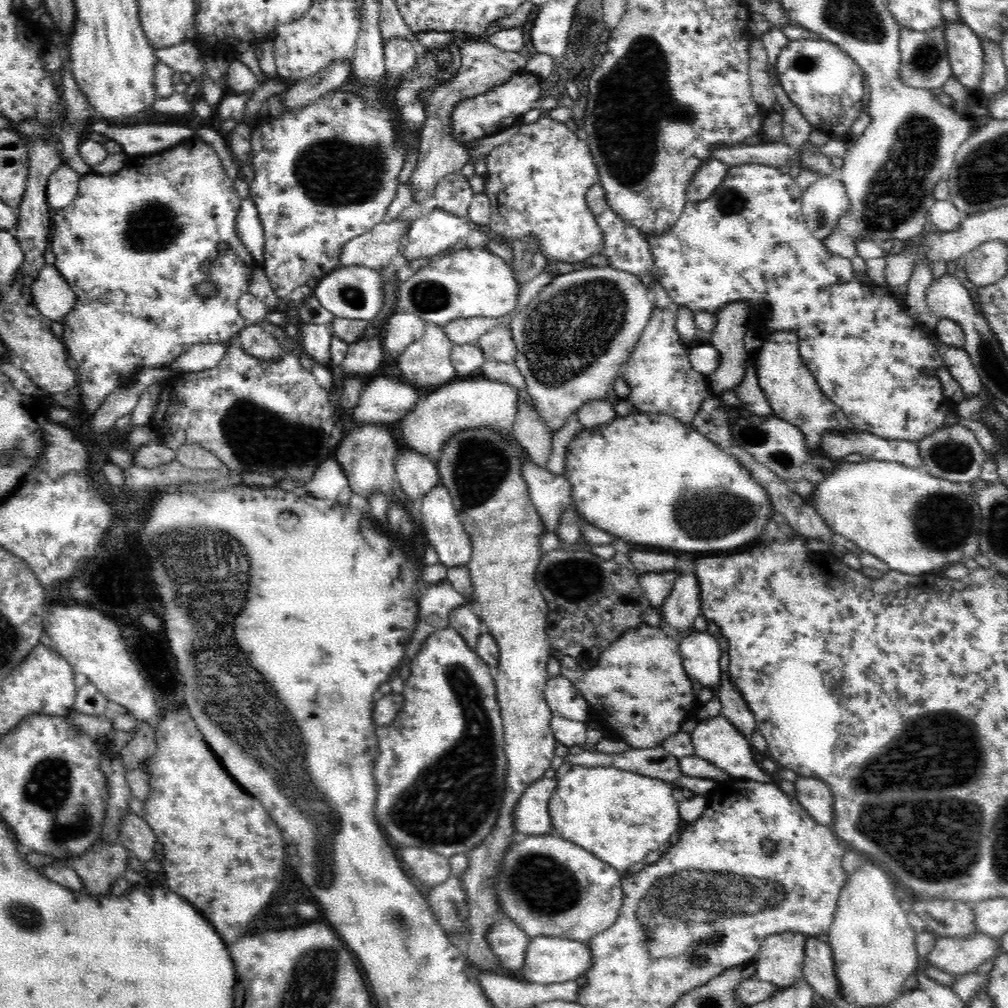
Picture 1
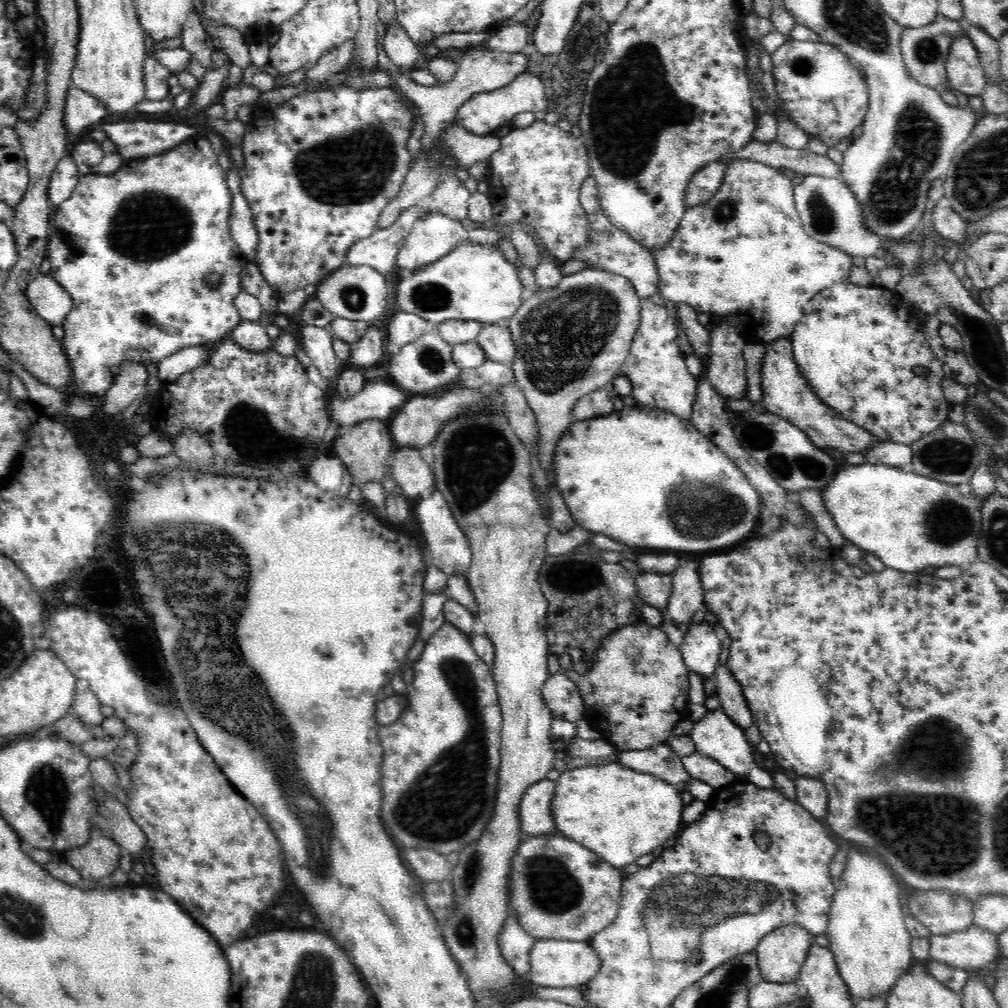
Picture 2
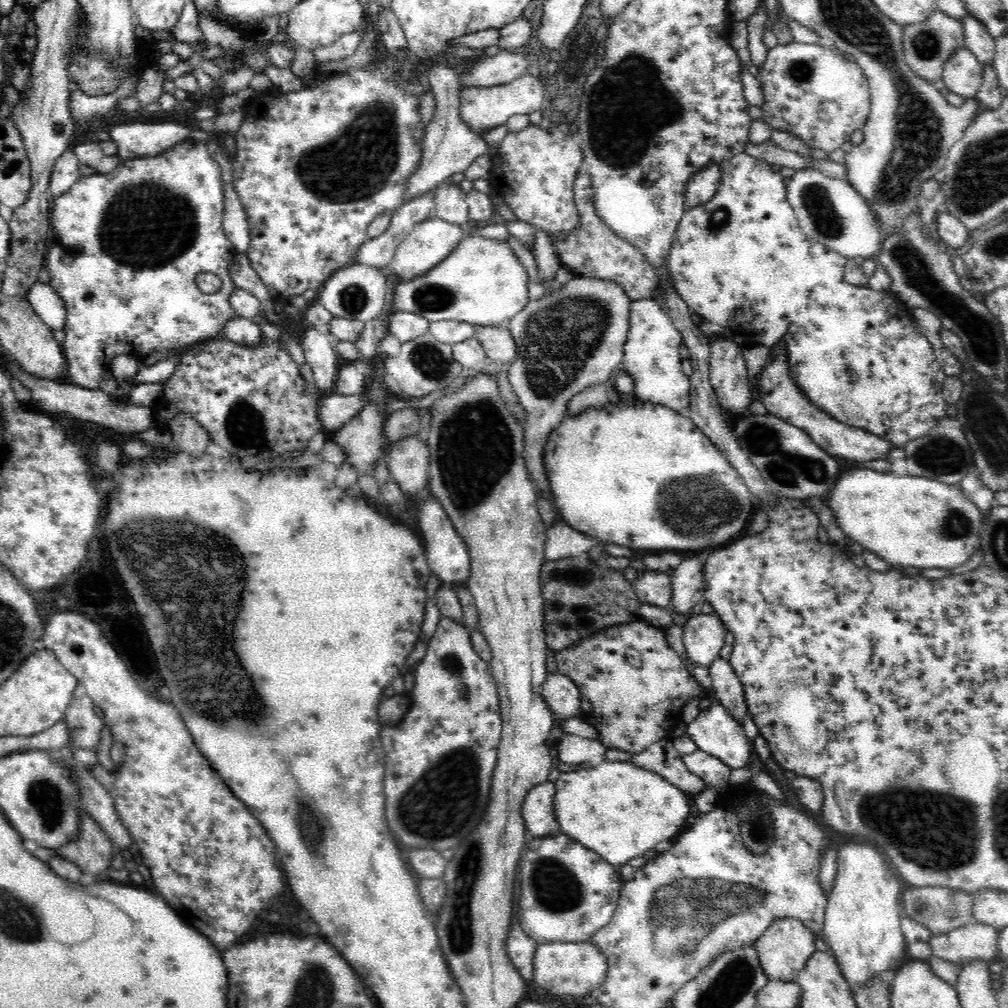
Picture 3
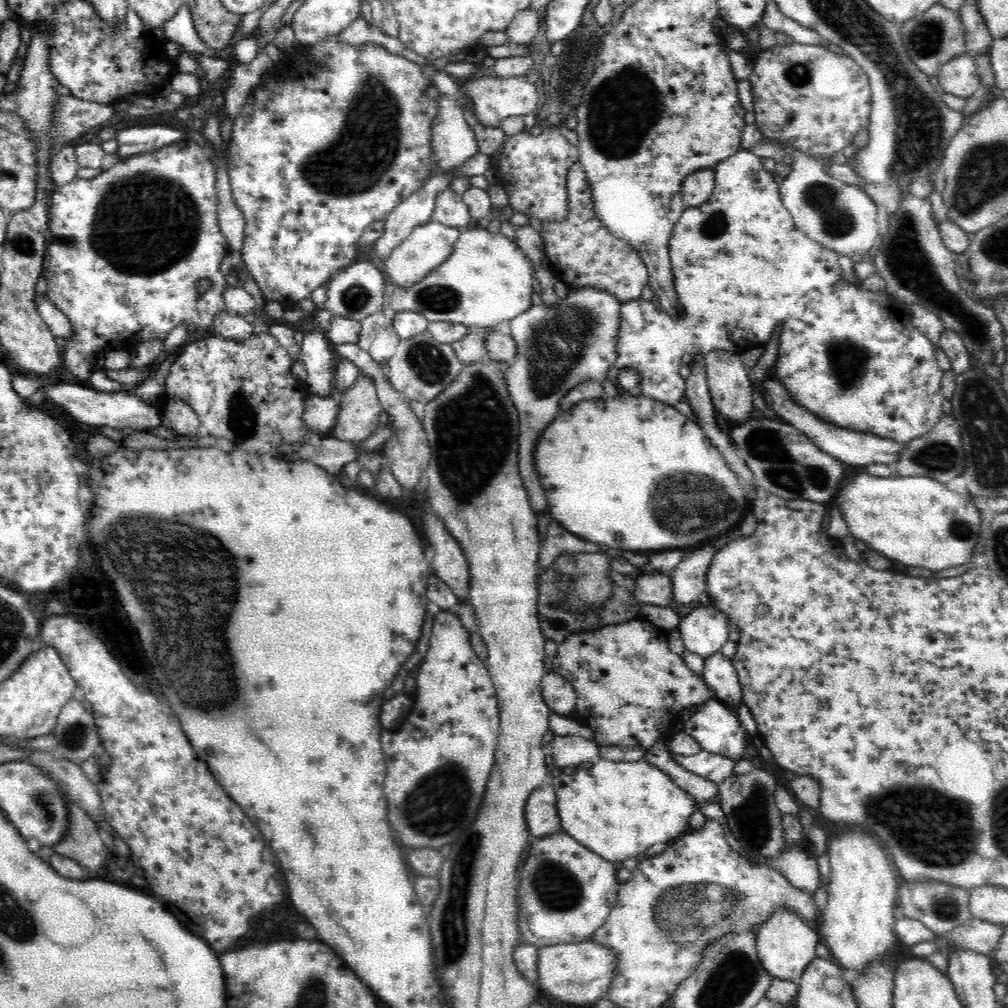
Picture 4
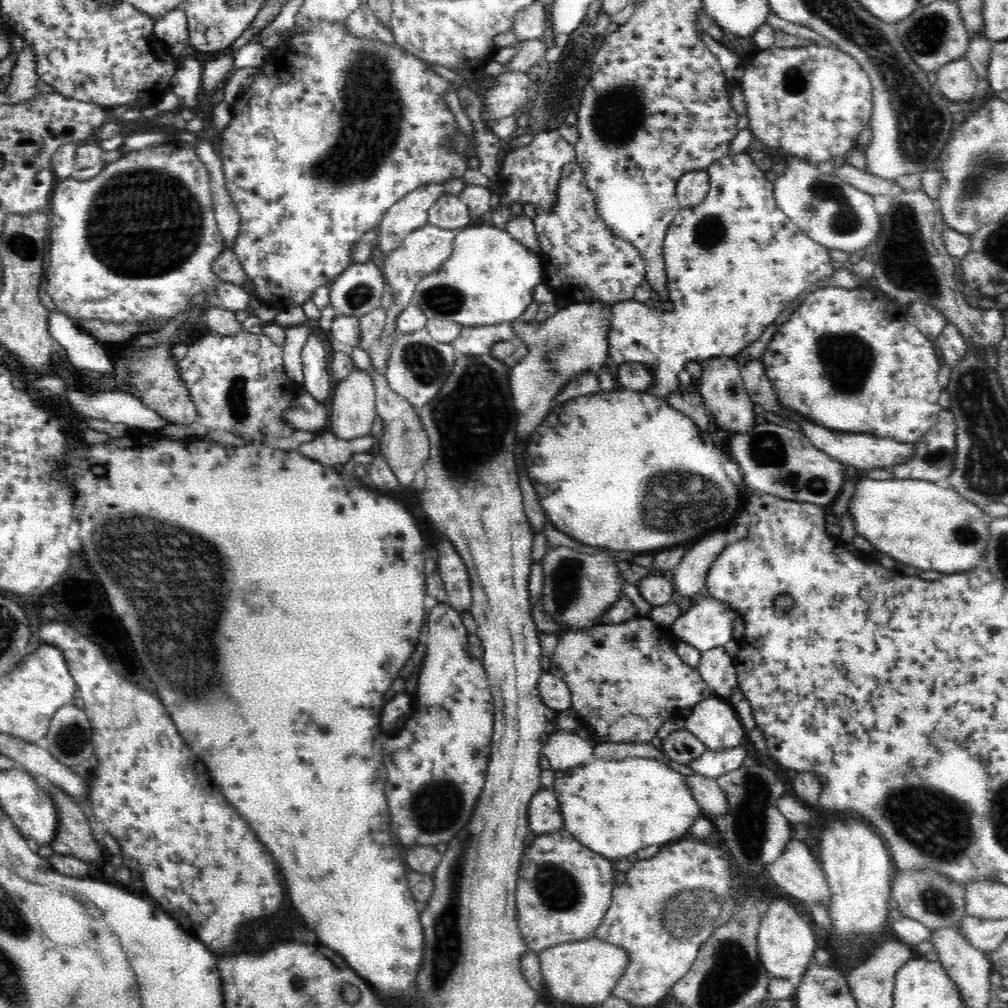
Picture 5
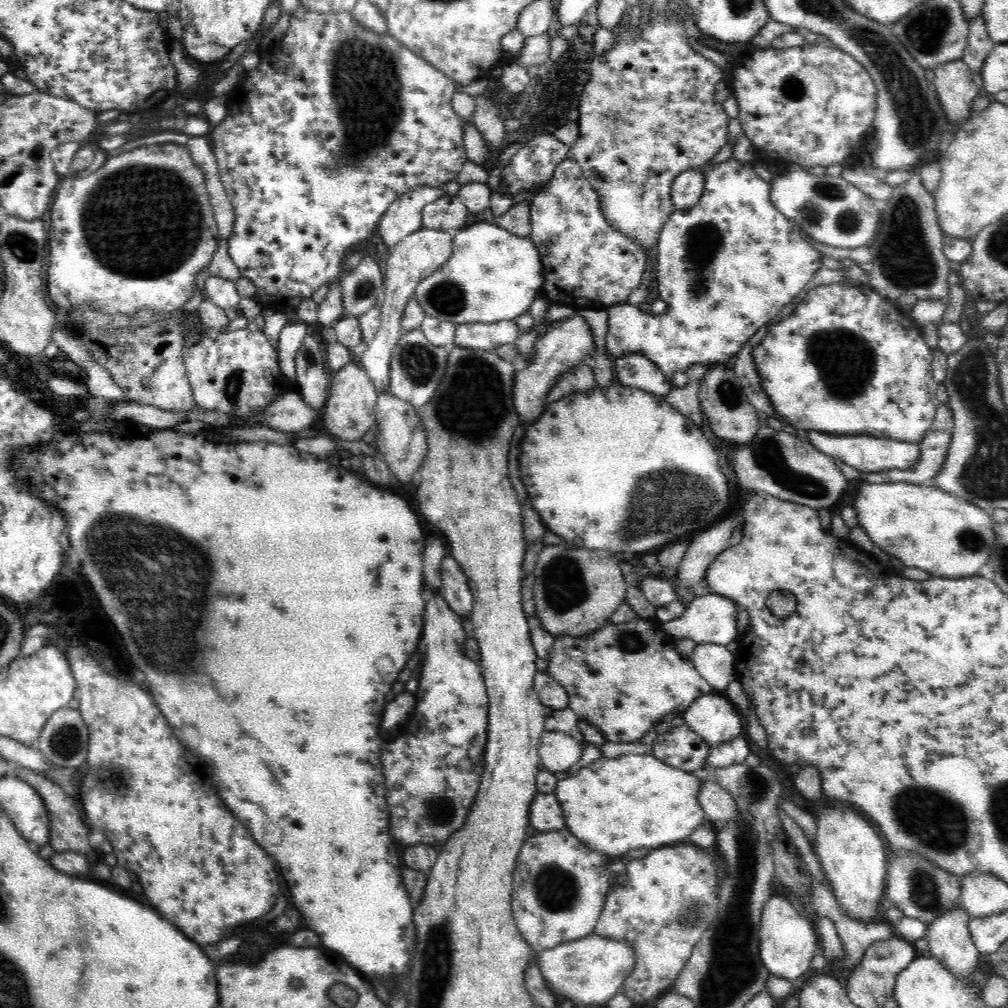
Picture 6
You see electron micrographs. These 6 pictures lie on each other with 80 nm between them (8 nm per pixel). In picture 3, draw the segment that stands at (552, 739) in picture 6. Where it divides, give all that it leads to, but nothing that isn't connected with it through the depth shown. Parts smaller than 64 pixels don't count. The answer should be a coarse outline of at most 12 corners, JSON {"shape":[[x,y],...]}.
{"shape":[[565,733],[555,742],[559,760],[595,767],[606,760],[598,738]]}

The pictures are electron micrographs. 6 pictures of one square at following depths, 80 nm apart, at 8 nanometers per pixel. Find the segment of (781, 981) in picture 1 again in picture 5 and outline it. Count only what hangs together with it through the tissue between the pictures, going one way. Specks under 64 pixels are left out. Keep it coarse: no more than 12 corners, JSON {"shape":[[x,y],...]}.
{"shape":[[788,899],[764,906],[757,951],[798,987],[817,949]]}

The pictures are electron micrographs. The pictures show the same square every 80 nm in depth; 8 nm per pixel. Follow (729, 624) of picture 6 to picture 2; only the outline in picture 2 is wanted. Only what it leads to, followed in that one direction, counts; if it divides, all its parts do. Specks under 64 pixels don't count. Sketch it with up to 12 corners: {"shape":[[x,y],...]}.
{"shape":[[690,624],[679,646],[686,668],[714,679],[721,649],[714,625]]}

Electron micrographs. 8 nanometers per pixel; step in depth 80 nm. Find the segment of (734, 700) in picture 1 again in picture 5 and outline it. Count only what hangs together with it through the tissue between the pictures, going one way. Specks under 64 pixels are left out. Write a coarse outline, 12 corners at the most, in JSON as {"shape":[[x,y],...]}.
{"shape":[[724,647],[704,650],[697,668],[715,696],[731,703],[739,687]]}

